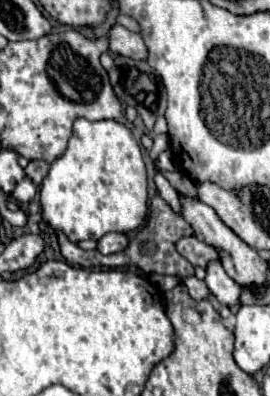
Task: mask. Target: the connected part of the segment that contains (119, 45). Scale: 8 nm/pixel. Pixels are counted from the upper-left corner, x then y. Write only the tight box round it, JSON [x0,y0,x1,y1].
[110,24,148,60]

